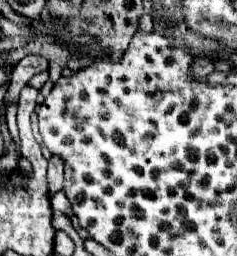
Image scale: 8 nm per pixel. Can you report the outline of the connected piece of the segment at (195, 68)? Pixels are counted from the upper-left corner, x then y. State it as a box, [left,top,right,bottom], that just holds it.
[192,56,214,78]

